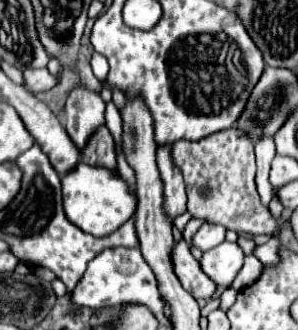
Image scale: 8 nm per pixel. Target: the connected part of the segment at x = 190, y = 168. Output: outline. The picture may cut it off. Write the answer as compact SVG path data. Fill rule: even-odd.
M224 129L212 133L200 141L176 141L170 145L172 161L184 175L188 193L188 213L194 219L206 223L218 223L236 233L272 235L278 229L278 221L260 203L256 193L256 163L254 163L254 143L246 133L238 129Z

